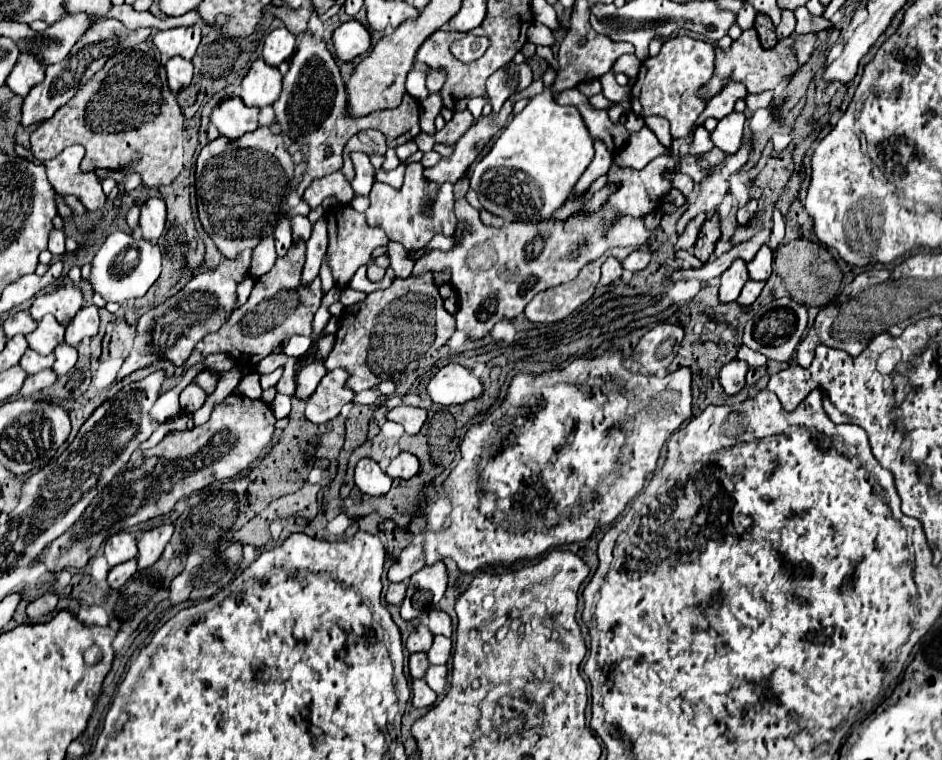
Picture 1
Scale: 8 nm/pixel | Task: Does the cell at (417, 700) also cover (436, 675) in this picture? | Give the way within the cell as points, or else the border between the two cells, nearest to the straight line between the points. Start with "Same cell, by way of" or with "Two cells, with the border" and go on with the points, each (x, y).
Two cells, with the border (423, 678), (424, 681), (427, 683), (427, 686), (430, 687), (432, 691), (435, 691), (439, 698)

